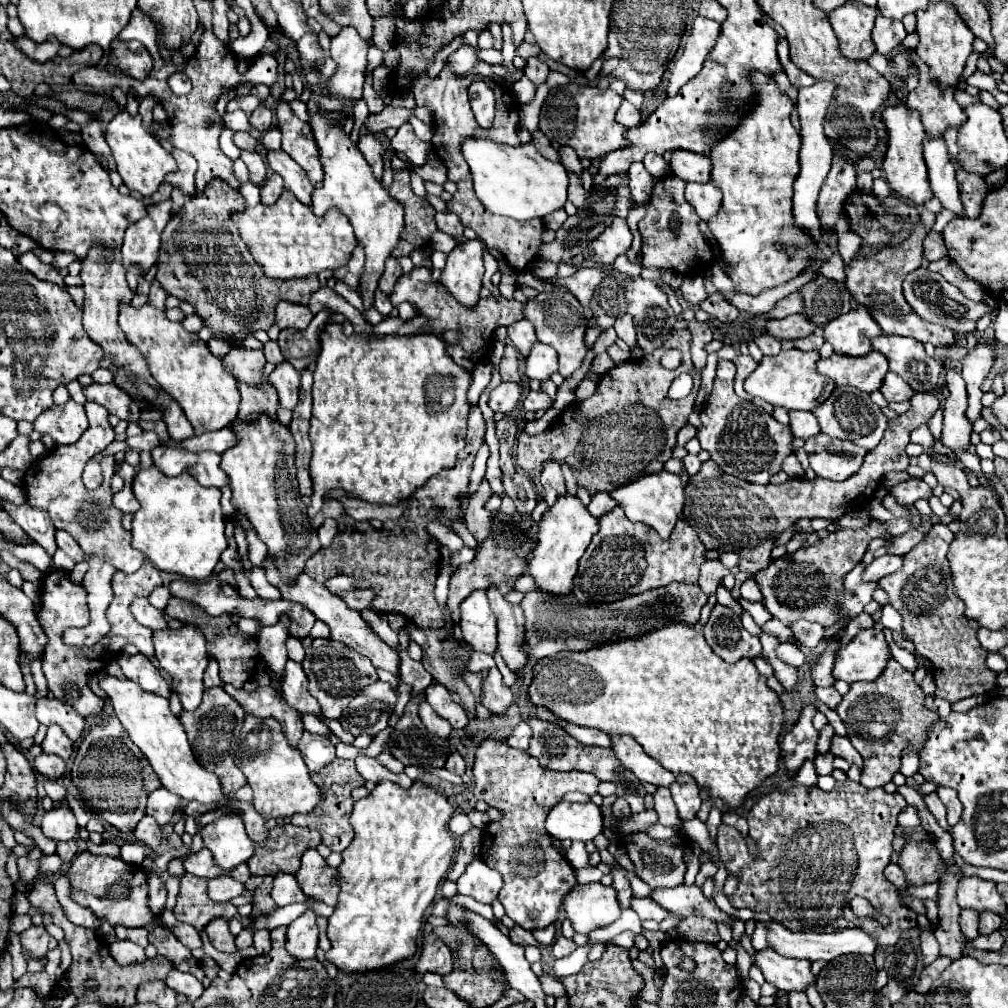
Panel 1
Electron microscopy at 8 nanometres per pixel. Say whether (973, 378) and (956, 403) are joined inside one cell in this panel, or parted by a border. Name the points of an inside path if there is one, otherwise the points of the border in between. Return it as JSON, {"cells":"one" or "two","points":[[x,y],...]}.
{"cells":"two","points":[[960,369],[962,379],[964,379],[965,381],[968,392],[968,404],[966,411],[967,418],[971,422],[973,422]]}

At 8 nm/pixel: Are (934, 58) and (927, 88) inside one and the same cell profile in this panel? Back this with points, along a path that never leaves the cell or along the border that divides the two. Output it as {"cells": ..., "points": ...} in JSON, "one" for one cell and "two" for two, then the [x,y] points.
{"cells":"two","points":[[914,51],[917,53],[917,56],[930,68],[930,77],[938,84],[938,87],[941,87],[943,90],[953,90]]}

